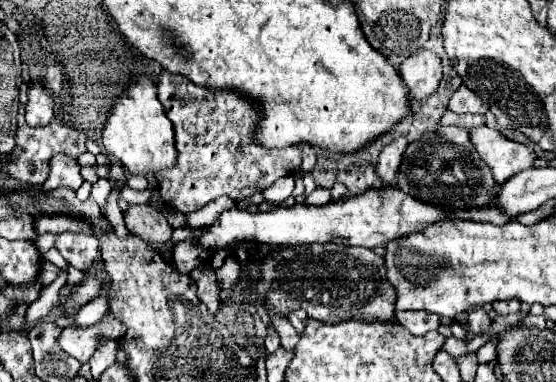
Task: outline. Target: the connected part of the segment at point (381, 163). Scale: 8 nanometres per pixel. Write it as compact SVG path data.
M398 136L394 138L390 144L386 144L378 156L378 176L382 178L384 186L390 186L396 182L396 170L402 162L402 154L406 150L406 136Z

